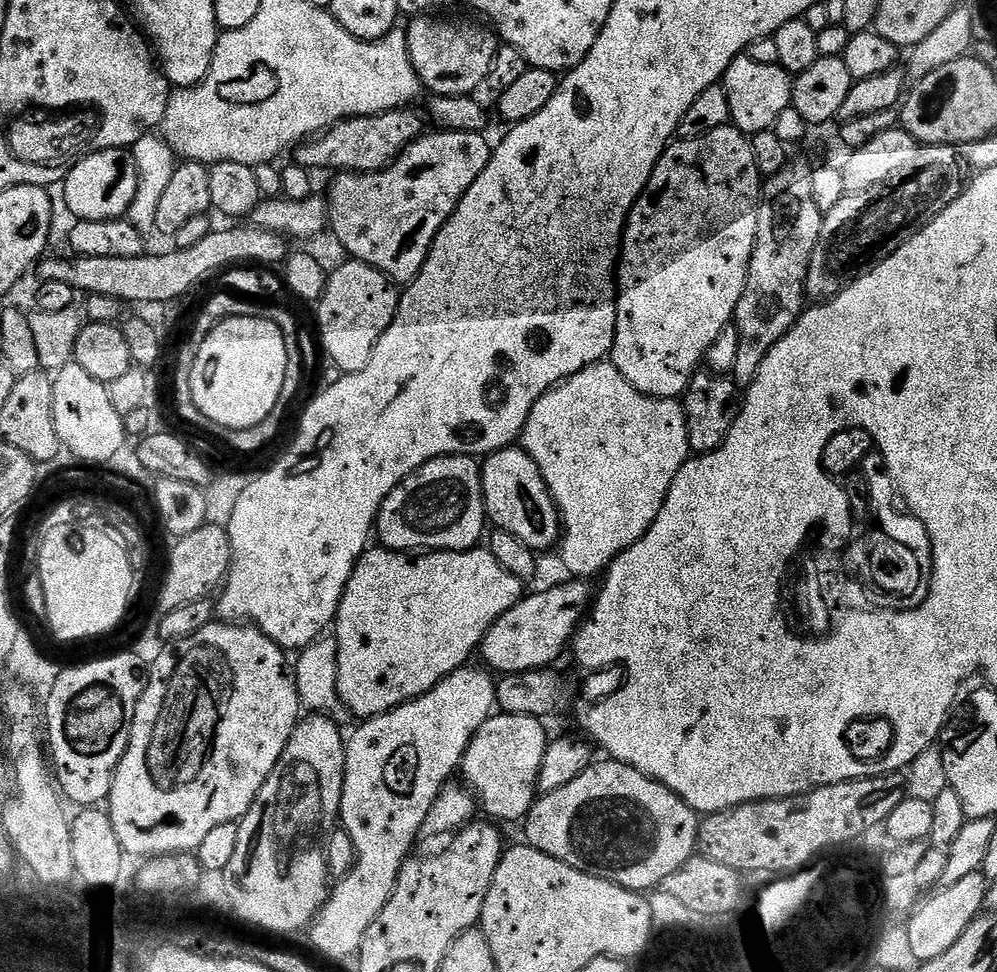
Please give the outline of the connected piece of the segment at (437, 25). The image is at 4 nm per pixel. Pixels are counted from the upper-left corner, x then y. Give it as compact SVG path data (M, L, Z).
M415 17L407 25L407 46L410 50L411 64L420 78L421 85L431 95L437 96L466 96L473 95L475 89L487 81L490 66L493 64L493 58L499 48L499 41L493 31L482 29L472 24L464 22L454 24L444 22L442 18Z

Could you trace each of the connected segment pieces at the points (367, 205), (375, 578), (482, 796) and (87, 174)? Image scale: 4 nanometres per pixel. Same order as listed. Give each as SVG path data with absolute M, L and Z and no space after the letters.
M432 130L420 136L389 168L381 172L341 172L335 177L332 189L326 195L330 232L349 253L351 259L361 260L400 286L411 284L422 270L430 254L438 230L454 214L462 194L474 186L474 178L486 170L492 157L493 145L488 144L484 132L449 132Z
M372 546L360 555L359 562L354 566L354 574L350 574L350 582L340 599L334 621L334 629L336 628L334 639L338 646L338 694L340 701L348 707L353 717L381 716L394 710L399 704L407 704L409 700L426 695L431 688L438 686L438 682L445 680L451 672L457 672L459 668L465 667L471 661L468 659L472 655L474 657L477 655L480 644L484 641L484 635L488 633L490 626L494 626L494 622L498 622L498 618L502 618L502 614L506 614L506 610L510 610L515 604L520 603L526 592L525 581L514 578L514 574L506 571L498 562L498 558L492 556L491 551L484 549L483 552L482 549L483 547L477 546L468 549L467 552L428 550L423 554L409 554L392 552L383 546Z
M500 712L493 714L480 727L470 742L462 765L463 783L472 789L479 807L489 821L523 821L538 799L538 774L550 733L544 729L545 721L539 716Z
M111 148L77 162L62 182L64 204L76 220L119 220L127 217L138 190L138 170L131 151Z

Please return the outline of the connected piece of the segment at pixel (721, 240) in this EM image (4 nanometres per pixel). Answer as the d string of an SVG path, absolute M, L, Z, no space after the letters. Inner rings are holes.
M727 127L710 130L702 138L693 140L677 139L668 145L662 158L654 166L654 174L650 174L650 182L644 187L644 193L636 200L628 222L624 226L620 262L618 265L618 295L616 298L616 333L614 346L610 353L610 363L638 390L647 396L657 396L659 400L671 400L683 397L688 390L688 384L696 375L704 355L720 340L724 331L729 331L736 315L736 307L742 298L742 290L746 290L746 278L750 270L750 258L754 254L756 235L758 234L758 214L760 213L760 197L762 195L762 177L754 162L752 141L739 132L737 128Z

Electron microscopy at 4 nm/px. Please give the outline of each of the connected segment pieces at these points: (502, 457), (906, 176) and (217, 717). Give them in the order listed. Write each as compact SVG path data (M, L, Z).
M513 446L503 448L497 452L491 452L483 457L480 464L480 477L482 478L482 490L484 491L484 510L489 521L496 523L495 527L502 532L514 534L530 549L543 554L547 548L555 549L562 535L562 525L560 522L560 511L556 509L556 503L552 500L552 495L548 492L546 482L542 478L542 470L526 454L523 447Z
M930 144L921 147L919 154L910 166L890 174L882 186L874 186L874 190L862 190L862 194L848 194L834 206L834 210L824 213L822 234L818 238L818 246L814 246L814 254L810 258L810 266L806 274L805 297L812 302L832 300L843 288L848 288L863 276L866 269L877 268L890 254L897 252L900 247L912 237L912 233L920 232L946 206L950 206L964 192L968 160L963 151L955 144Z
M213 622L202 626L202 630L198 630L198 634L190 634L181 640L173 640L163 645L164 649L156 656L156 661L151 661L150 671L146 676L144 685L144 693L138 702L138 706L134 710L134 718L132 719L132 729L130 730L130 738L126 750L122 754L122 758L118 762L116 772L112 775L112 785L110 786L110 794L106 801L106 811L108 817L114 822L114 834L118 834L118 842L123 846L125 853L129 857L144 856L140 858L155 858L158 856L178 856L181 854L195 853L202 846L202 841L210 834L210 830L214 830L218 826L226 826L227 824L236 824L250 810L250 806L254 802L254 798L258 794L258 790L262 790L262 786L266 782L266 778L270 778L270 774L274 770L274 766L278 766L278 758L282 758L282 750L286 750L286 742L290 742L290 738L294 734L297 724L302 719L302 709L300 707L300 699L298 698L298 690L296 689L296 678L293 669L290 667L290 660L287 660L285 649L279 648L265 632L260 631L255 626L245 626L240 622Z

